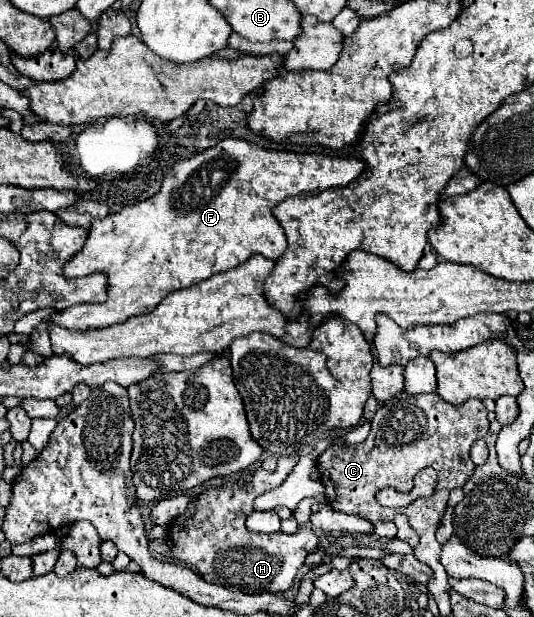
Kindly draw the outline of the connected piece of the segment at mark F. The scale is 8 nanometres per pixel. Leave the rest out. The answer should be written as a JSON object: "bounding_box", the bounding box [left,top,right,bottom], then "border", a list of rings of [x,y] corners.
{"bounding_box":[28,138,364,358],"border":[[[226,138],[192,158],[176,162],[174,168],[164,176],[160,190],[152,194],[148,200],[132,202],[120,208],[118,212],[108,214],[104,220],[90,222],[88,238],[82,250],[74,254],[74,258],[70,258],[70,262],[66,262],[64,266],[64,278],[78,278],[94,272],[104,272],[108,278],[108,300],[104,304],[70,306],[62,312],[52,314],[28,336],[30,338],[28,350],[42,358],[54,356],[48,336],[50,322],[70,330],[108,328],[114,324],[122,324],[132,316],[152,312],[162,302],[162,298],[166,298],[170,292],[188,288],[214,274],[236,268],[242,262],[246,262],[250,256],[262,254],[264,258],[278,260],[286,250],[286,236],[282,226],[274,222],[276,218],[272,216],[270,210],[290,196],[316,194],[334,186],[344,188],[354,178],[358,178],[362,170],[364,170],[364,162],[358,158],[330,158],[330,156],[296,154],[284,150],[276,152],[276,150],[260,148],[258,144],[240,138]]]}

